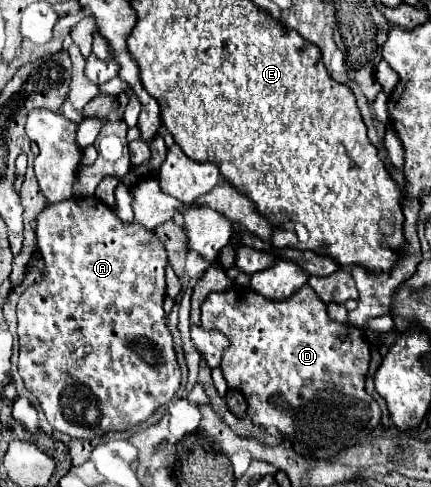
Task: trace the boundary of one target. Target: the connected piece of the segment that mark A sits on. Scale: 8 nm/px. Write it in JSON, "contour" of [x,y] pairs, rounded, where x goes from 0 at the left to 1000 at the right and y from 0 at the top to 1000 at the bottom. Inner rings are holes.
{"contour":[[[211,402],[211,407],[160,407],[160,411],[137,415],[137,419],[114,419],[114,423],[86,444],[86,472],[81,472],[81,480],[86,480],[86,509],[90,509],[90,517],[95,517],[95,526],[100,526],[100,538],[104,538],[104,563],[100,563],[100,575],[95,575],[95,591],[100,591],[100,604],[114,608],[114,620],[123,620],[123,624],[49,624],[49,612],[44,612],[44,624],[39,624],[39,657],[44,657],[44,674],[39,674],[39,682],[44,682],[44,772],[53,776],[58,797],[90,821],[90,830],[95,830],[95,838],[100,838],[100,846],[104,846],[109,867],[114,867],[128,883],[137,883],[137,887],[146,887],[146,891],[160,891],[160,895],[169,895],[169,899],[220,899],[220,895],[239,895],[239,891],[248,891],[248,887],[295,883],[295,879],[304,879],[304,875],[332,867],[332,862],[341,862],[369,834],[387,830],[387,825],[406,813],[406,805],[415,801],[415,784],[420,784],[420,760],[415,760],[415,747],[411,747],[411,735],[406,735],[401,698],[397,698],[397,686],[392,686],[392,678],[387,678],[387,653],[383,653],[383,641],[378,641],[383,546],[387,546],[383,509],[374,505],[374,497],[364,497],[364,489],[360,489],[360,480],[355,480],[350,472],[327,468],[327,460],[318,460],[318,456],[285,460],[253,423],[244,423],[239,415],[225,415],[225,407],[216,407],[216,402]]]}

